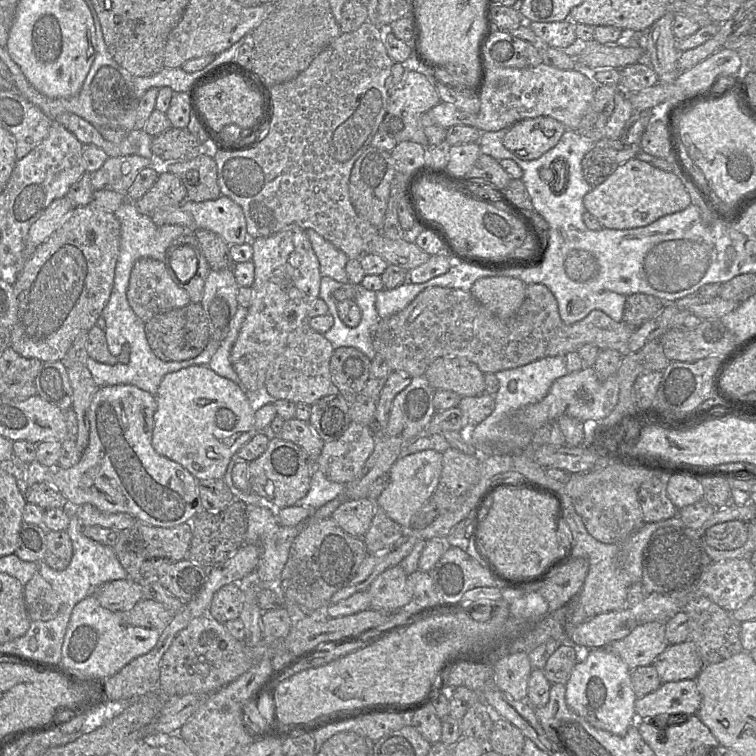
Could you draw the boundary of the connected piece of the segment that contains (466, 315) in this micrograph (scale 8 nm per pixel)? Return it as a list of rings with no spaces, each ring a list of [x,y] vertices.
[[[543,284],[527,285],[523,304],[515,315],[505,320],[491,314],[470,291],[432,287],[419,293],[400,312],[380,320],[371,342],[392,371],[411,378],[423,376],[427,367],[441,357],[465,358],[483,374],[495,374],[545,357],[565,356],[585,344],[624,352],[634,329],[623,321],[615,322],[600,310],[593,310],[581,321],[567,325],[559,316],[554,295]]]

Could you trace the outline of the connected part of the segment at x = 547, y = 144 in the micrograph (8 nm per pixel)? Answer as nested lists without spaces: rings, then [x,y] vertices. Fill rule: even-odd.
[[[548,116],[524,119],[508,128],[503,145],[521,160],[536,160],[555,147],[566,130],[563,123]]]

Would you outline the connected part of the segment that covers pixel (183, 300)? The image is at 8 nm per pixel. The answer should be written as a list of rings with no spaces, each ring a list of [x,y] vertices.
[[[141,258],[135,262],[129,279],[127,300],[135,315],[144,323],[155,315],[180,309],[191,303],[187,292],[171,278],[164,262],[151,258]]]

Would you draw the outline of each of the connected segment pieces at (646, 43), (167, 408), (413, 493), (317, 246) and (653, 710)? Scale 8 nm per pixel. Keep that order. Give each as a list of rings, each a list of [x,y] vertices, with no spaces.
[[[667,12],[642,32],[623,29],[620,38],[607,46],[640,47],[645,51],[645,62],[655,71],[660,83],[674,82],[677,72],[677,60],[680,51],[676,48],[676,38],[672,25],[675,14]]]
[[[191,366],[165,375],[154,397],[157,409],[151,442],[153,449],[180,464],[198,481],[224,478],[236,453],[257,433],[247,392],[240,384],[219,376],[208,366]]]
[[[424,450],[400,456],[389,470],[389,484],[375,503],[385,514],[402,528],[411,528],[411,519],[423,505],[432,498],[442,470],[442,453]]]
[[[312,229],[305,230],[319,261],[321,277],[329,277],[341,284],[349,283],[345,271],[348,257]]]
[[[680,680],[675,682],[666,682],[660,687],[643,697],[637,698],[635,701],[635,712],[638,719],[653,719],[650,722],[662,720],[671,720],[678,713],[693,713],[697,714],[701,703],[701,695],[697,690],[695,680]]]

